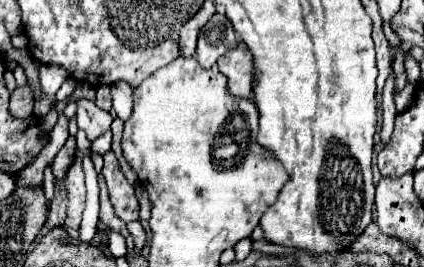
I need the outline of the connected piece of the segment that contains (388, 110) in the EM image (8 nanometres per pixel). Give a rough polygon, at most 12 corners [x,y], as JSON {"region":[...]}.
{"region":[[395,75],[382,92],[380,138],[388,143],[398,114],[393,99]]}

